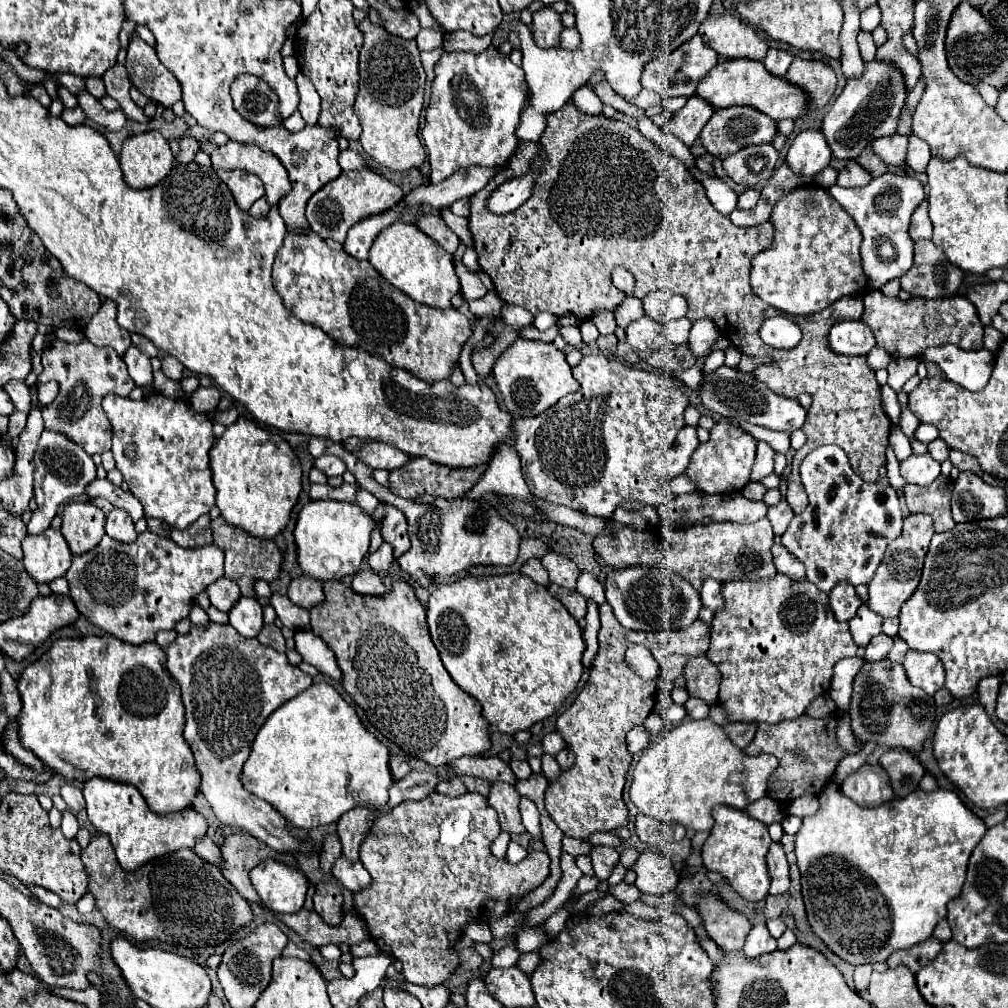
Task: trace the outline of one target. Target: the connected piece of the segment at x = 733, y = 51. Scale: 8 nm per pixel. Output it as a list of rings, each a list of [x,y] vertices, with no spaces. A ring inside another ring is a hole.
[[[730,13],[708,15],[698,33],[708,47],[728,59],[748,57],[762,61],[768,51],[768,45],[756,35],[754,27],[742,23]]]

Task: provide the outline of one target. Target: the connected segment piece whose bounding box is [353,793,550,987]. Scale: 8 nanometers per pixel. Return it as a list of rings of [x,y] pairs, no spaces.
[[[432,793],[422,801],[400,803],[390,813],[378,817],[366,833],[360,845],[360,861],[372,875],[372,883],[353,894],[353,909],[366,922],[380,951],[402,963],[406,981],[424,987],[440,985],[458,967],[460,959],[454,951],[454,941],[462,935],[466,923],[482,917],[484,899],[526,895],[550,875],[548,851],[534,851],[520,865],[510,865],[506,859],[496,859],[490,853],[490,843],[500,833],[496,817],[498,813],[480,793],[464,793],[460,797]]]

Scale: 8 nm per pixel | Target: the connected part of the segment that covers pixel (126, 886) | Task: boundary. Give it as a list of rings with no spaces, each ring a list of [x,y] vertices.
[[[96,835],[92,837],[90,845],[82,849],[82,863],[88,875],[88,893],[94,895],[96,907],[100,909],[104,919],[112,927],[124,931],[136,941],[158,939],[158,941],[164,941],[170,945],[182,945],[182,947],[218,945],[226,941],[236,929],[248,925],[254,919],[248,901],[242,899],[242,895],[234,891],[234,887],[230,887],[222,871],[216,865],[206,863],[200,857],[196,857],[192,849],[180,849],[166,857],[158,857],[154,861],[148,861],[136,871],[124,871],[116,861],[110,837]]]

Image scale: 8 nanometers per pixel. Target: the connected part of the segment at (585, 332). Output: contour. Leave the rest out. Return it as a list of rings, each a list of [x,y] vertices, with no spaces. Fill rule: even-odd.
[[[590,320],[583,321],[582,325],[579,327],[579,330],[584,343],[589,344],[598,338],[598,330]]]

